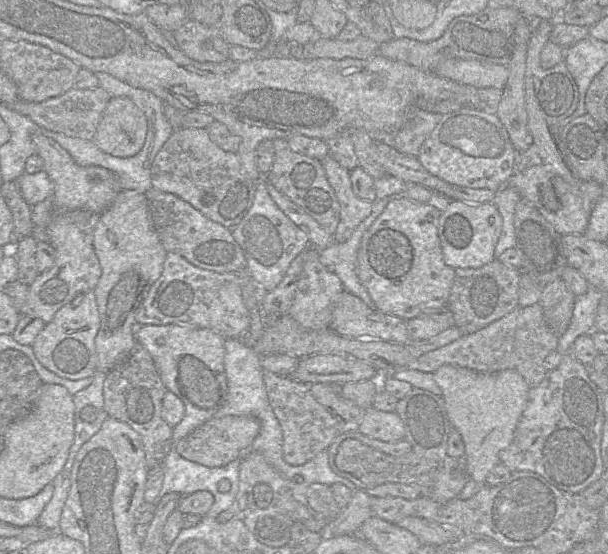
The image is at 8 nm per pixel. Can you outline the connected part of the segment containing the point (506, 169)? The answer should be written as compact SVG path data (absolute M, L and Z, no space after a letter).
M467 106L442 114L417 155L429 173L450 184L492 192L502 189L516 172L516 158L509 134L494 111Z

